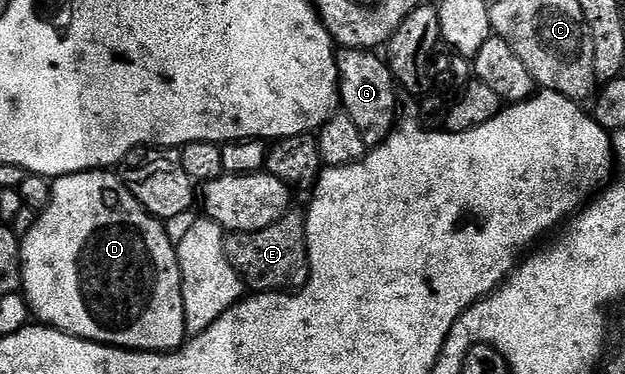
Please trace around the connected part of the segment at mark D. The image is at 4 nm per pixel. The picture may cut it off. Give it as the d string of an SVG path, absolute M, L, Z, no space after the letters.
M84 170L81 174L68 174L62 178L56 179L52 183L53 191L49 197L49 207L40 211L36 215L37 223L30 228L26 234L20 239L21 244L21 290L23 291L23 297L29 304L29 308L32 317L36 319L38 323L46 326L51 326L55 330L62 330L64 334L70 334L76 338L82 338L88 342L99 342L102 346L116 346L123 350L140 350L142 352L152 352L154 354L163 354L170 350L178 350L180 346L184 346L187 341L187 335L185 332L185 313L183 312L183 288L181 287L181 269L179 268L179 260L177 259L177 248L174 239L169 239L169 234L164 230L162 219L153 217L152 214L146 212L141 207L139 200L135 200L135 196L130 190L125 187L125 183L121 181L120 177L116 173L106 172L105 170Z

